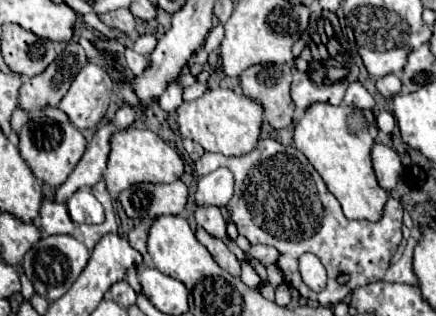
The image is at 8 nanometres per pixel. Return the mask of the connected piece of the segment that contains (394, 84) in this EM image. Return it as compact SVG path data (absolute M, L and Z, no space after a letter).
M385 75L381 79L375 81L379 93L385 97L385 99L391 99L393 95L397 95L401 91L401 79L397 75Z

